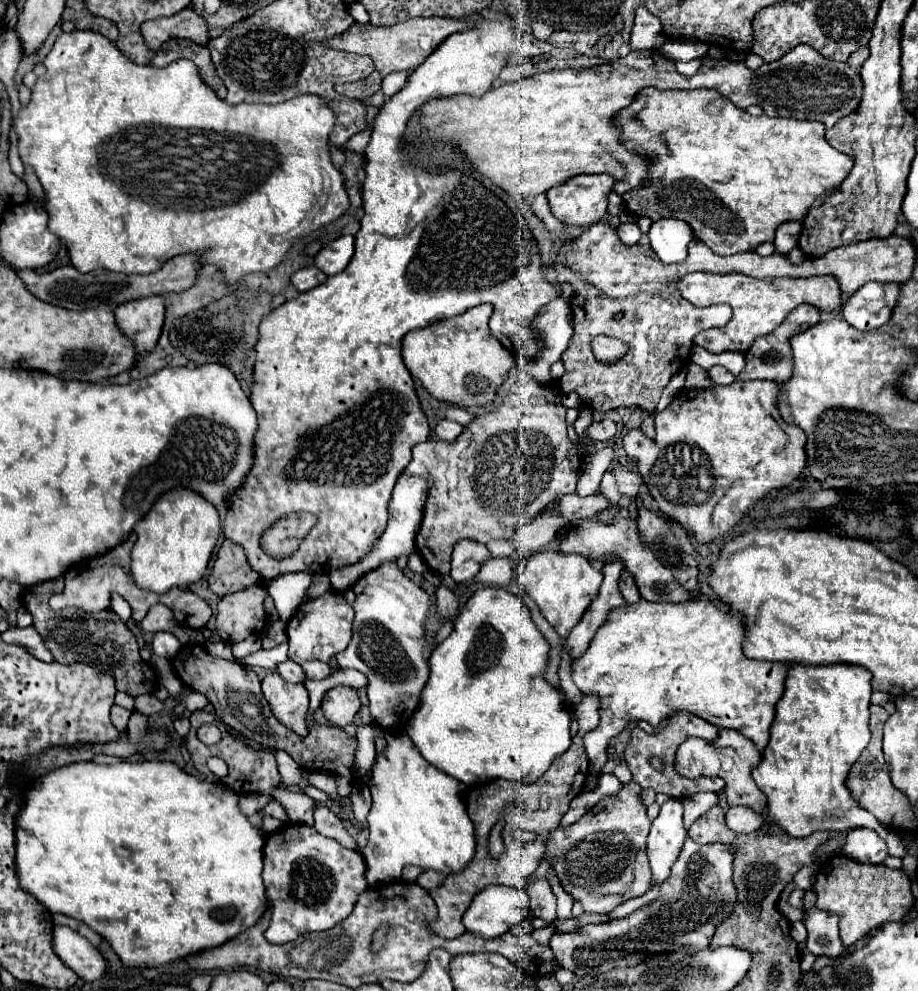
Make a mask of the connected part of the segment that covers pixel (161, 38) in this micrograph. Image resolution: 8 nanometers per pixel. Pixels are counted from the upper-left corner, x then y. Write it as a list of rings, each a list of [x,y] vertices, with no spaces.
[[[191,7],[179,11],[173,17],[157,17],[151,21],[145,21],[141,25],[141,33],[145,35],[145,41],[149,47],[159,49],[169,39],[191,39],[199,45],[207,45],[209,41],[209,27],[207,21],[197,15]]]

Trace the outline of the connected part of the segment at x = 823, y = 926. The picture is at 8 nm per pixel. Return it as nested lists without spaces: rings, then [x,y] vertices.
[[[811,907],[811,911],[805,913],[803,923],[809,931],[807,949],[815,957],[825,955],[825,957],[837,959],[845,951],[845,945],[841,943],[841,937],[839,937],[839,923],[837,921],[839,921],[837,915],[819,911],[817,907]]]

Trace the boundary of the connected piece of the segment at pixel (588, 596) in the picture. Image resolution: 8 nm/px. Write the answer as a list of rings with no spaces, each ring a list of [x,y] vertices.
[[[537,551],[527,559],[519,583],[537,603],[541,615],[555,627],[559,637],[567,637],[571,629],[581,621],[593,599],[599,595],[603,573],[583,555],[561,555],[559,551]]]

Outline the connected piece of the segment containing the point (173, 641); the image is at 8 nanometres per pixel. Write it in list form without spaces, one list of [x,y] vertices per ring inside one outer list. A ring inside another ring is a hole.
[[[157,633],[155,639],[153,639],[153,651],[155,651],[155,655],[159,655],[159,657],[173,659],[179,649],[181,649],[181,641],[179,641],[175,635]]]

